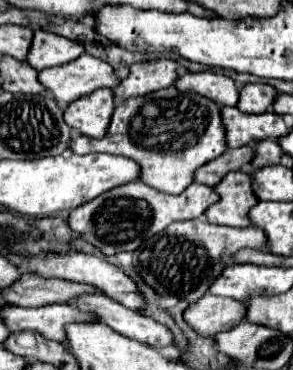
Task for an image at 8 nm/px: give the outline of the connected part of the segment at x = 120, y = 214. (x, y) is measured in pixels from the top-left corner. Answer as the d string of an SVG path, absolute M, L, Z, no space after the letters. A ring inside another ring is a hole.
M136 181L136 183L126 183L124 187L106 191L104 195L98 195L96 199L76 207L68 215L68 225L84 241L92 243L108 257L120 251L134 251L142 241L166 229L172 221L200 217L206 211L206 207L216 201L218 201L218 195L212 191L212 187L204 187L198 183L188 185L180 195L168 195L144 185L142 181Z

